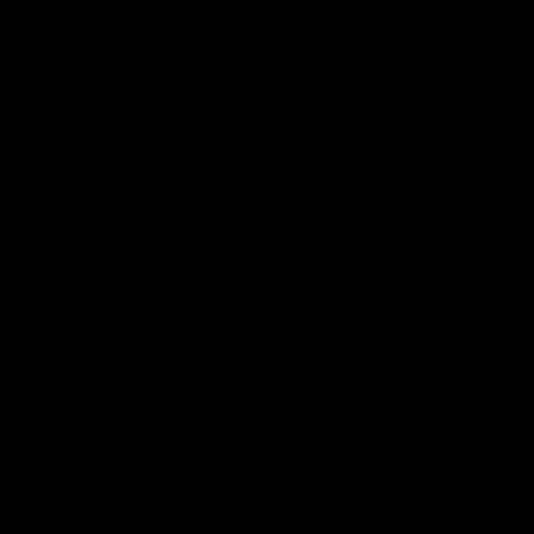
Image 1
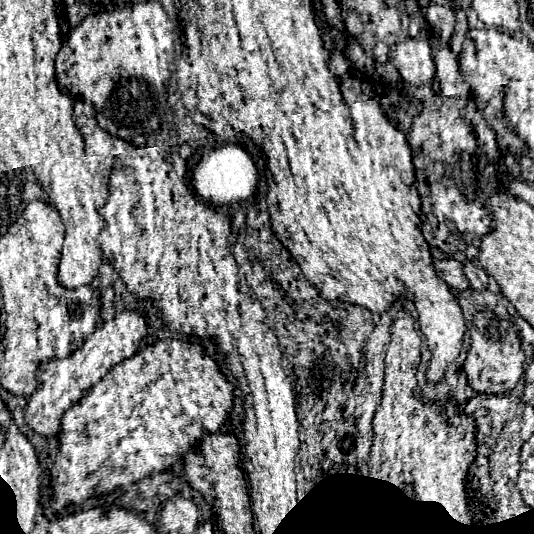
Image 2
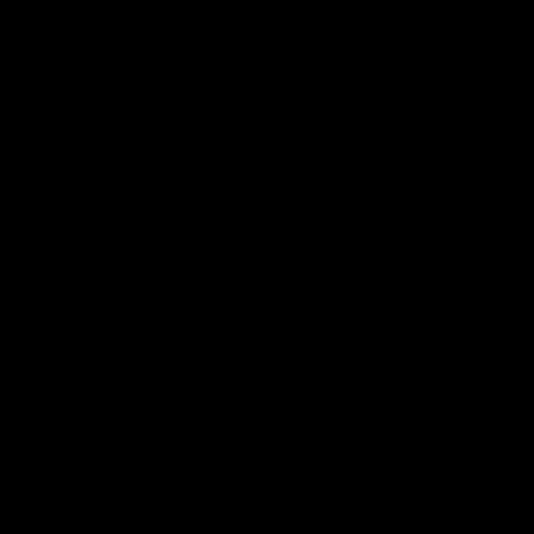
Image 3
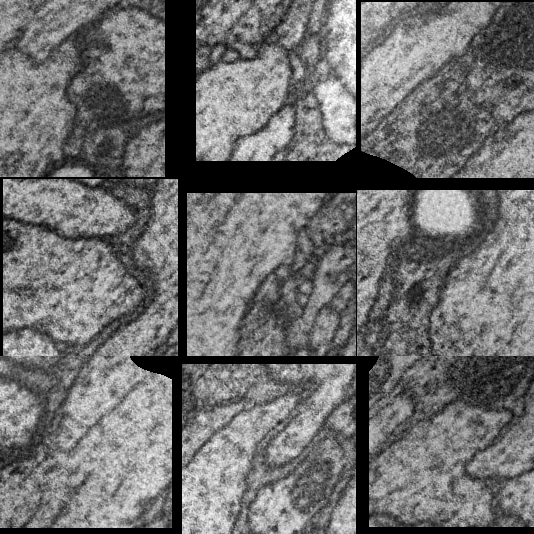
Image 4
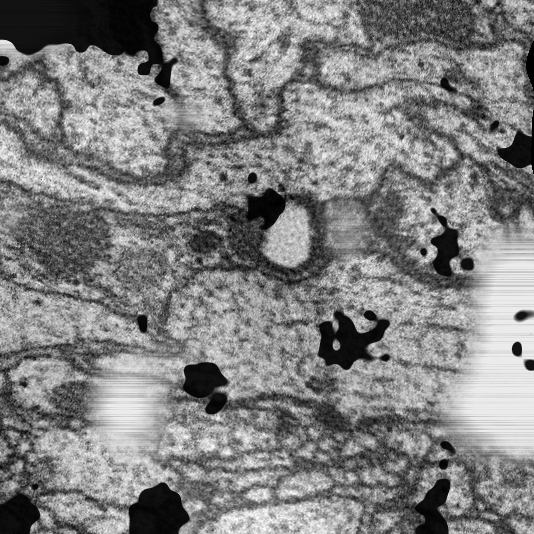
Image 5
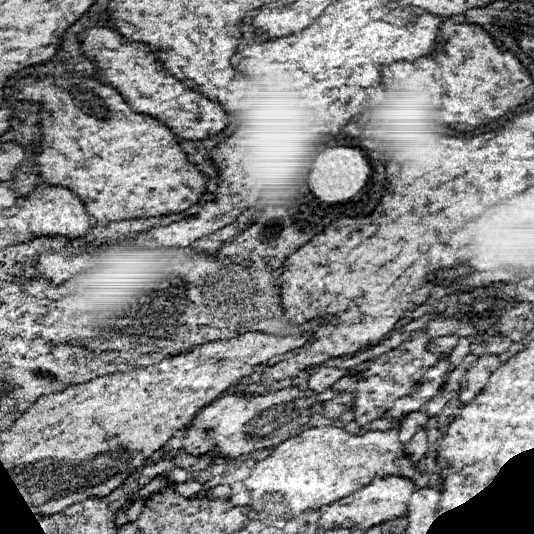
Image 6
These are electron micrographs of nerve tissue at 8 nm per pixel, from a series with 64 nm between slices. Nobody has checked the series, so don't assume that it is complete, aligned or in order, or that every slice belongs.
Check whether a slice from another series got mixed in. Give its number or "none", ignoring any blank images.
none

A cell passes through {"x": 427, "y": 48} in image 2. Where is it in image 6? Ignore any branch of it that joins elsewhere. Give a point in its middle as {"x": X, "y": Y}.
{"x": 477, "y": 378}

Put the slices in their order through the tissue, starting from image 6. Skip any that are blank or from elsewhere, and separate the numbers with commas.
6, 5, 4, 2

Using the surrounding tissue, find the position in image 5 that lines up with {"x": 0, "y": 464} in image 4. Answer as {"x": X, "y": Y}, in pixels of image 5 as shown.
{"x": 406, "y": 266}

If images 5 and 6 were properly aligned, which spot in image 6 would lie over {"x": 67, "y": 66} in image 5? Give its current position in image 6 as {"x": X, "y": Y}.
{"x": 57, "y": 160}

